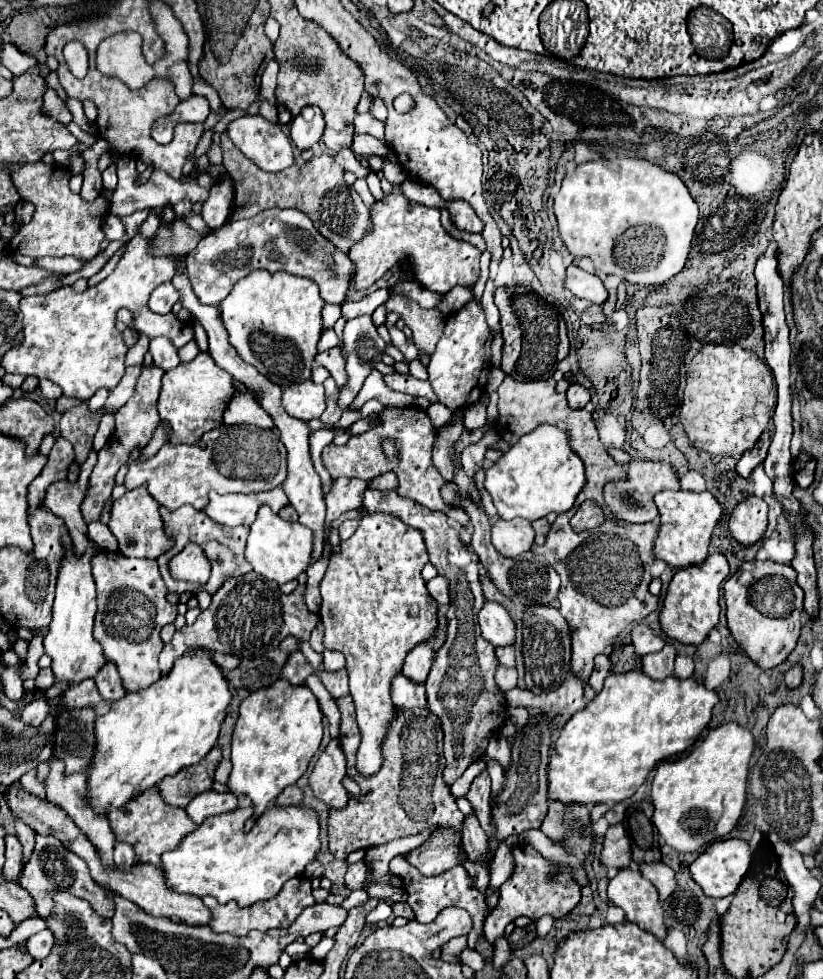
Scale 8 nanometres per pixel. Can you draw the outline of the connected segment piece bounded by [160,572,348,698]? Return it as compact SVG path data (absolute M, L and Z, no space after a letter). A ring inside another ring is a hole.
M256 572L230 578L226 580L220 590L212 596L212 604L200 612L196 622L192 626L184 626L182 630L176 630L174 638L164 644L164 650L160 654L160 670L162 674L168 674L174 666L174 660L178 660L188 650L210 650L210 652L222 652L232 654L236 658L258 658L266 654L268 650L276 648L286 636L296 636L300 640L300 650L310 660L314 668L320 670L322 684L330 692L332 698L340 698L348 694L348 672L346 668L340 670L340 674L328 674L322 668L322 658L318 652L314 652L308 644L310 632L314 630L318 616L308 612L304 604L304 592L306 584L296 586L290 594L284 594L278 584L258 576Z

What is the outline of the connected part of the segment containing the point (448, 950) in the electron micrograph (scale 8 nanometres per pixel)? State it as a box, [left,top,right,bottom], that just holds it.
[441,936,467,963]

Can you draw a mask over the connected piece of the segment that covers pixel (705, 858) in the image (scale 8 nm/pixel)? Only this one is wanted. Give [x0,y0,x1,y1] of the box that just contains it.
[690,840,752,898]

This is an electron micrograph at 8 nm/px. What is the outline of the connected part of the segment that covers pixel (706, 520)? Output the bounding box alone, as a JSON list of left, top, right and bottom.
[654,490,720,568]

